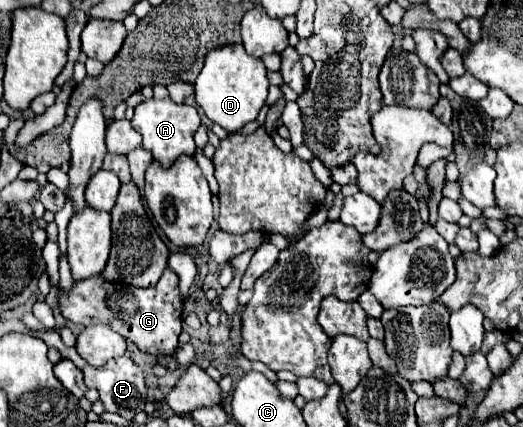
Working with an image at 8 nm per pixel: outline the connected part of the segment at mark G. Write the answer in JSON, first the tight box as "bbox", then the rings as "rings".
{"bbox":[58,269,182,355],"rings":[[[164,269],[160,281],[154,287],[148,289],[140,289],[140,287],[132,287],[128,289],[128,285],[120,285],[114,281],[104,281],[102,275],[94,275],[88,277],[84,281],[76,281],[72,285],[72,289],[64,291],[58,287],[58,307],[64,319],[72,321],[72,323],[80,323],[80,325],[90,325],[90,323],[106,323],[110,325],[114,331],[118,331],[124,339],[132,341],[134,345],[138,345],[142,351],[150,353],[150,355],[172,355],[178,347],[178,335],[182,331],[182,295],[178,291],[178,275],[172,269]]]}

